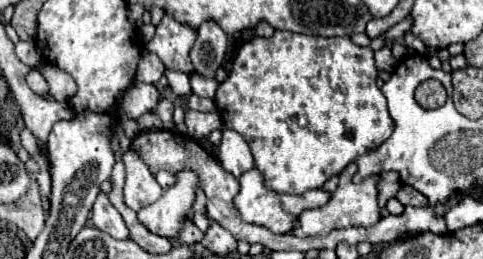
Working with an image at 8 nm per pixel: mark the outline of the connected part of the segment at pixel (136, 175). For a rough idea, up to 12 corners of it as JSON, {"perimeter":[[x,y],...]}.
{"perimeter":[[124,152],[124,202],[138,212],[156,202],[162,188],[150,168]]}

